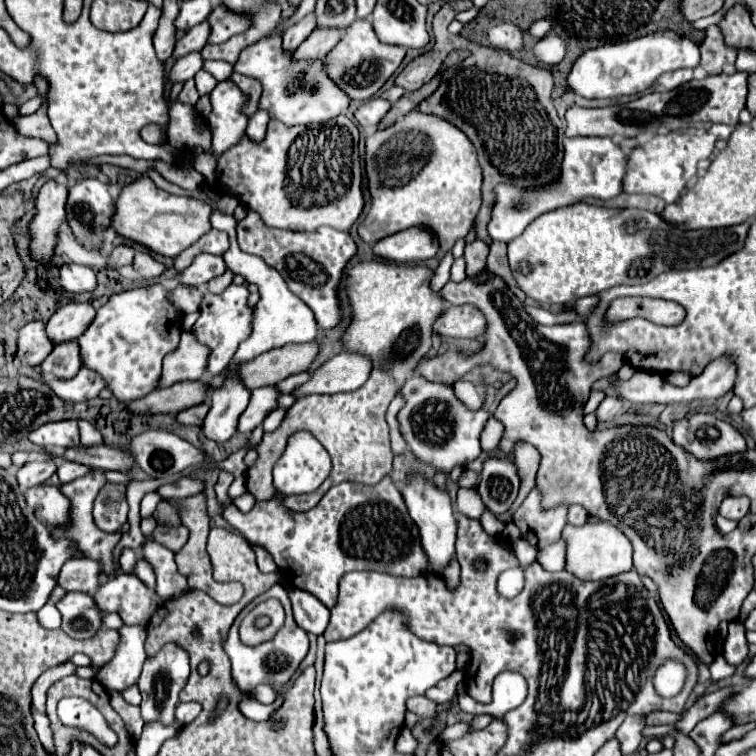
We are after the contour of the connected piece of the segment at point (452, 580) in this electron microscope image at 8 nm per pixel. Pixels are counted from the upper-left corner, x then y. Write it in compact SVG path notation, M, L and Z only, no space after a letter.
M452 561L452 563L450 563L450 569L446 569L444 579L448 581L446 585L448 585L450 589L456 589L456 587L460 585L460 565L458 565L456 561Z

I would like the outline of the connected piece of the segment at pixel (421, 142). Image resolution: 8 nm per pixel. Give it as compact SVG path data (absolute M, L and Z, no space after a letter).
M418 111L408 113L406 117L398 119L392 127L376 131L366 139L366 177L372 207L364 221L358 225L358 235L368 245L374 245L376 241L404 231L408 227L424 227L436 235L440 243L438 255L446 255L458 239L464 239L468 235L482 203L482 171L470 139L448 121L442 121L440 117L422 115Z

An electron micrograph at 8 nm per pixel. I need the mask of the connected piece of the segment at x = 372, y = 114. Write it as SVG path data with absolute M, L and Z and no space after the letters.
M372 97L372 99L368 99L366 103L362 103L362 105L356 109L354 117L356 117L358 125L362 125L362 127L376 127L376 125L380 123L380 117L382 117L388 109L390 109L390 103L388 103L388 101L380 99L380 97Z

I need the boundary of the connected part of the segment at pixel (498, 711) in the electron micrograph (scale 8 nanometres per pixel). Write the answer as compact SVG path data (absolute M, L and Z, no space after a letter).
M504 671L494 679L494 697L492 703L476 705L472 713L488 714L502 719L510 705L522 705L526 699L526 679L520 673Z

